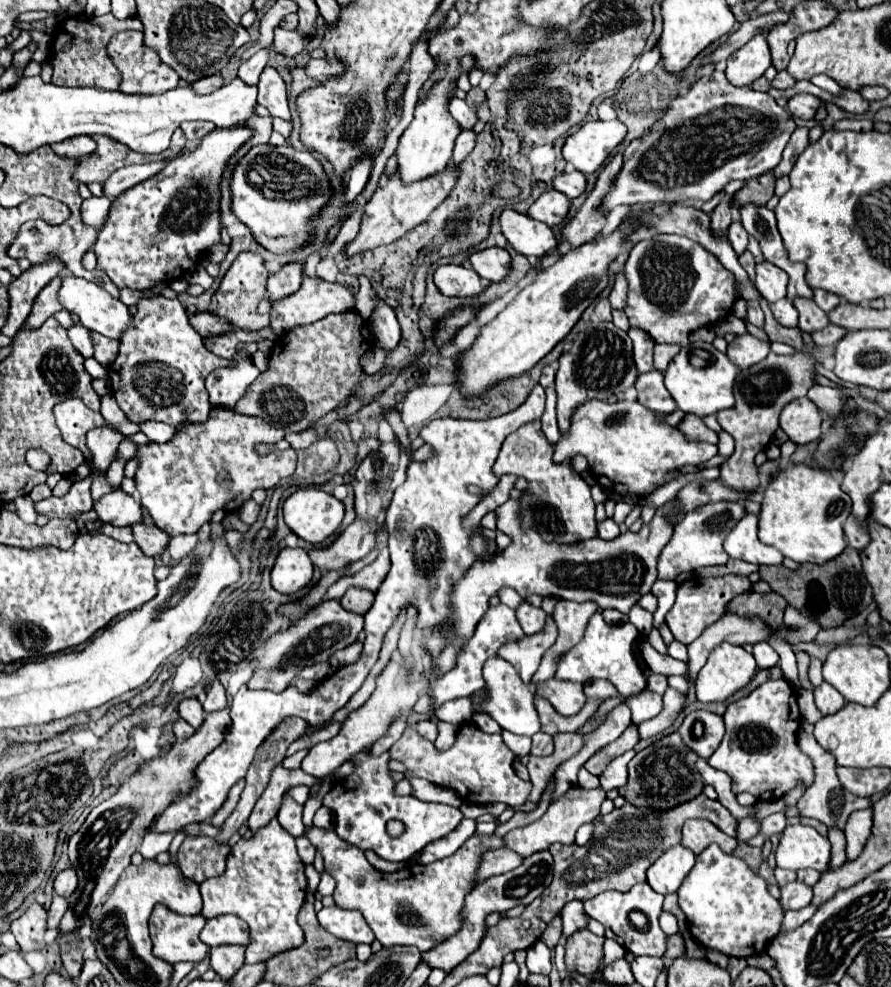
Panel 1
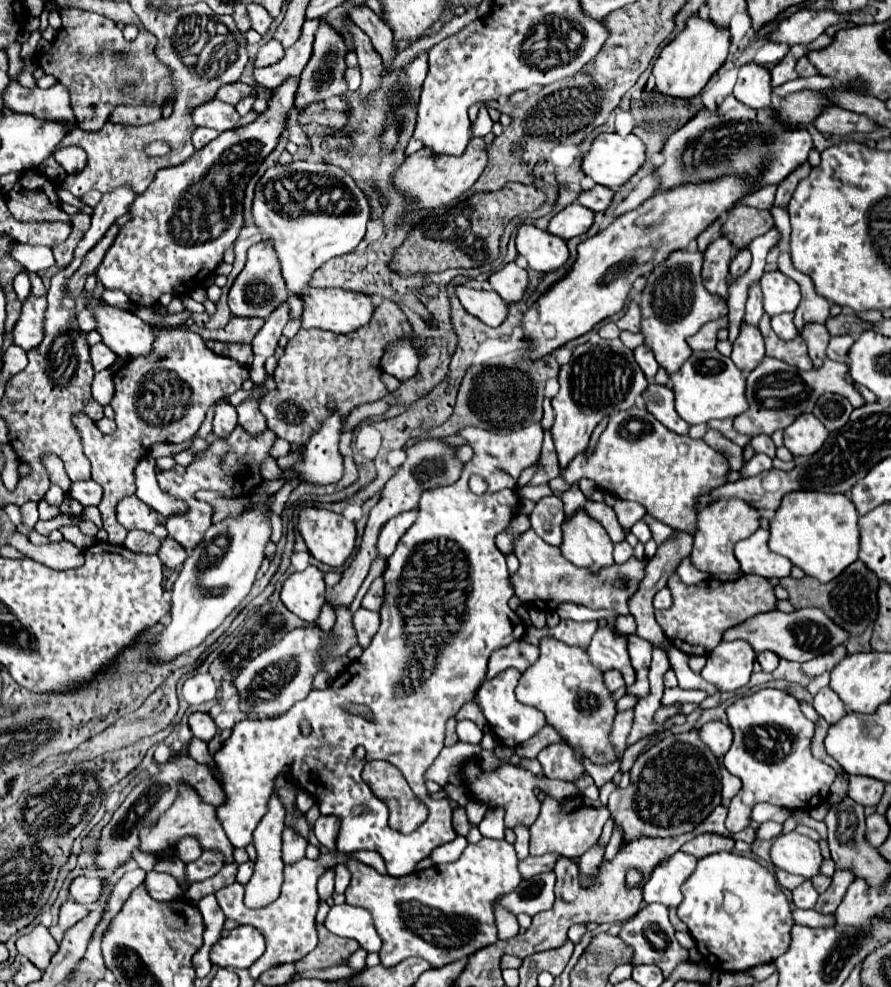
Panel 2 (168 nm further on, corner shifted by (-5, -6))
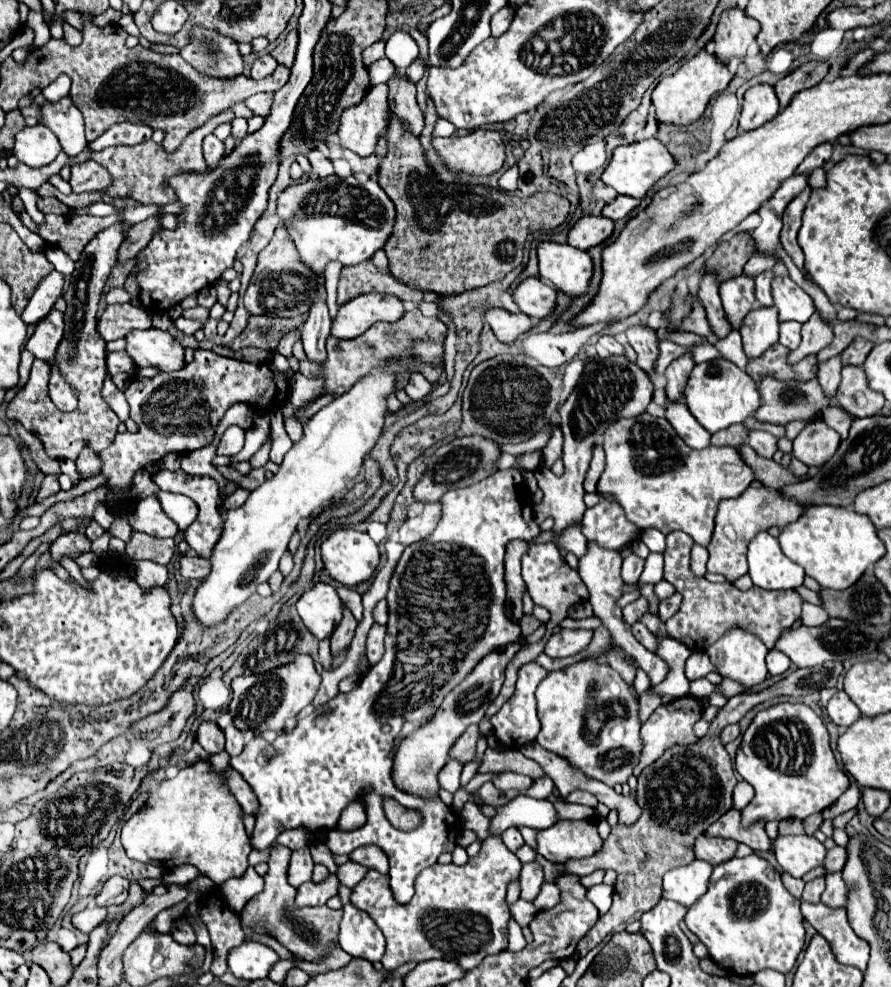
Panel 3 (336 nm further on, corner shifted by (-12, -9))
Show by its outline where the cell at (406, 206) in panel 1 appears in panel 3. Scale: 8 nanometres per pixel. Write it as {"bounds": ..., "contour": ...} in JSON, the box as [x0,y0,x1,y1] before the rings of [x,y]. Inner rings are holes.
{"bounds":[433,128,505,176],"contour":[[[477,128],[467,136],[433,138],[433,146],[451,170],[473,176],[493,174],[505,160],[505,140],[499,130]]]}

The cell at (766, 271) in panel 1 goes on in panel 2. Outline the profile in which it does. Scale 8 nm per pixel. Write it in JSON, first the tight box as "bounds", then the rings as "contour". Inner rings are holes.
{"bounds":[760,271,800,317],"contour":[[[780,271],[764,273],[760,279],[760,287],[764,293],[764,311],[770,317],[786,311],[794,311],[800,303],[798,283]]]}

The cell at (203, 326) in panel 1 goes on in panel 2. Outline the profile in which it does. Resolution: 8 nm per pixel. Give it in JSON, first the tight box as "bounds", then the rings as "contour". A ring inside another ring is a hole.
{"bounds":[192,317,264,343],"contour":[[[232,317],[226,327],[222,329],[206,329],[192,325],[192,329],[202,335],[204,339],[224,341],[224,343],[252,343],[258,329],[264,325],[262,319],[248,319],[248,317]]]}

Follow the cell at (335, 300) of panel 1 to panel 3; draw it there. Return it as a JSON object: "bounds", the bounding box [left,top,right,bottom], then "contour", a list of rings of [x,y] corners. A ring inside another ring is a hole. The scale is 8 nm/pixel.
{"bounds":[331,294,405,340],"contour":[[[361,294],[339,306],[337,318],[331,324],[331,334],[341,340],[357,338],[375,322],[397,322],[405,314],[405,304],[397,296]]]}

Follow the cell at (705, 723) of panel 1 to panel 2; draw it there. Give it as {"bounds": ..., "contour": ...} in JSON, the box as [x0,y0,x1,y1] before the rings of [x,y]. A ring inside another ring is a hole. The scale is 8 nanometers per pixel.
{"bounds":[698,721,732,759],"contour":[[[708,721],[698,729],[700,739],[704,741],[704,745],[708,745],[708,749],[716,755],[716,759],[722,759],[724,753],[730,749],[732,743],[732,731],[728,725],[720,723],[720,721]]]}

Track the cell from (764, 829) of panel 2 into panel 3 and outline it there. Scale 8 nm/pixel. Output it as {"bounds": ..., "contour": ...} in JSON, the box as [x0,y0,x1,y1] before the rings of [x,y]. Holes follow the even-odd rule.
{"bounds":[779,818,805,834],"contour":[[[791,818],[791,820],[781,820],[779,822],[779,834],[805,834],[803,822]]]}

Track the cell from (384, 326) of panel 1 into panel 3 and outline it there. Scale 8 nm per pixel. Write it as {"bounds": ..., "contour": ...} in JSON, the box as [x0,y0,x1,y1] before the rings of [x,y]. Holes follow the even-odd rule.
{"bounds":[405,374,431,400],"contour":[[[413,374],[409,384],[405,386],[405,392],[411,400],[423,400],[431,392],[431,384],[423,378],[423,374]]]}

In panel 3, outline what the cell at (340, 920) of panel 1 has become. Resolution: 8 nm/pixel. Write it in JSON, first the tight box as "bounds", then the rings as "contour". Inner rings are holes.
{"bounds":[339,904,385,962],"contour":[[[353,904],[343,906],[339,942],[347,954],[351,954],[353,958],[365,958],[369,962],[381,960],[385,952],[383,932],[365,912],[355,908]]]}

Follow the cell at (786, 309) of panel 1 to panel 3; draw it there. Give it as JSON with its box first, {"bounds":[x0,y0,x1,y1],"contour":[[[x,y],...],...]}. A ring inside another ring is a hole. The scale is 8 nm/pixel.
{"bounds":[779,322,801,350],"contour":[[[781,322],[781,330],[779,330],[779,342],[783,346],[787,346],[789,350],[795,350],[799,346],[801,340],[801,324],[799,322]]]}

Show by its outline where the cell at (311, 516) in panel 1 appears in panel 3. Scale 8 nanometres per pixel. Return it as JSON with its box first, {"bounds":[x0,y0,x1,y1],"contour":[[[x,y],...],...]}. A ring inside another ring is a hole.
{"bounds":[321,528,381,588],"contour":[[[341,528],[341,530],[333,532],[321,544],[321,556],[323,556],[325,570],[331,574],[331,578],[337,580],[339,584],[347,586],[347,588],[353,588],[357,584],[367,582],[375,574],[375,570],[381,562],[379,546],[369,538],[367,532],[357,532],[353,528]]]}

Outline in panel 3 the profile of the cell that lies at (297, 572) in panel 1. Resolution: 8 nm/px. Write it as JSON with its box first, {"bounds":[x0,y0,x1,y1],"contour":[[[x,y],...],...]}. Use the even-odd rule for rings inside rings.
{"bounds":[297,582,343,640],"contour":[[[319,582],[299,598],[297,612],[309,632],[317,640],[325,640],[333,636],[335,626],[341,622],[343,604],[333,586]]]}

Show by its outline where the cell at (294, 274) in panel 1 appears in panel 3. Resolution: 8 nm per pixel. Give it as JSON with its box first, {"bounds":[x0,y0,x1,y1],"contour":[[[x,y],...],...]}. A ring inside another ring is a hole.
{"bounds":[229,414,269,466],"contour":[[[255,414],[253,418],[253,426],[247,430],[247,436],[245,436],[245,446],[239,454],[235,454],[231,460],[229,460],[229,466],[233,464],[239,464],[243,460],[249,460],[267,440],[269,436],[269,418],[261,418],[259,414]]]}

